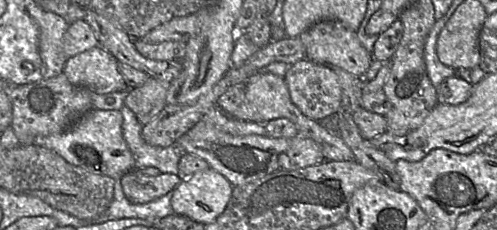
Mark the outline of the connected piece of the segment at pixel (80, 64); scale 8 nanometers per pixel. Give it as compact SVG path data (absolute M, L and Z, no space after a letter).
M99 45L69 58L64 74L71 84L88 88L97 95L128 89L117 60Z

